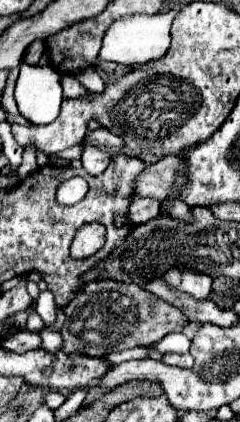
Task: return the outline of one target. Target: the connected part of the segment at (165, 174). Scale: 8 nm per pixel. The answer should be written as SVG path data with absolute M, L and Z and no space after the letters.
M165 156L163 160L147 166L143 174L139 174L135 186L137 186L137 198L139 196L151 196L157 200L163 200L169 194L169 188L173 184L175 172L181 168L181 158L177 156Z

